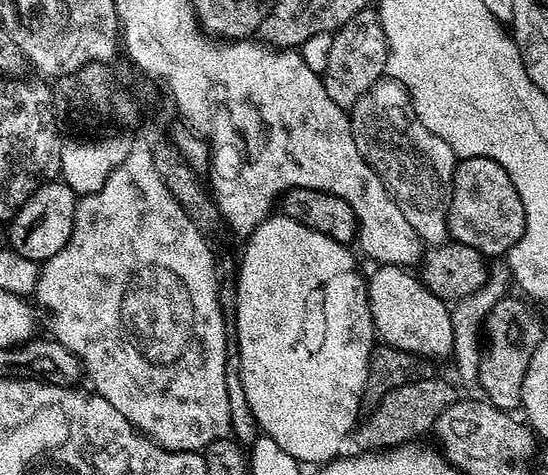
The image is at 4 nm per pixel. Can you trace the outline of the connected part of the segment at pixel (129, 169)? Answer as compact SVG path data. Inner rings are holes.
M132 149L99 191L78 199L68 242L42 263L33 298L52 314L50 337L78 356L94 393L109 400L131 426L146 438L152 438L158 446L167 450L202 452L213 439L231 434L225 382L219 382L218 397L211 398L207 390L199 390L199 386L191 386L191 382L175 382L175 386L159 382L159 386L155 386L155 378L151 378L155 366L159 366L159 362L171 362L171 358L187 346L187 338L191 338L191 302L187 302L183 286L179 286L167 270L151 266L155 258L147 254L147 250L163 246L163 230L167 230L171 242L175 242L175 234L187 230L187 226L183 226L186 214L158 175L150 149ZM147 230L151 230L155 246L143 246L143 242L147 242Z

